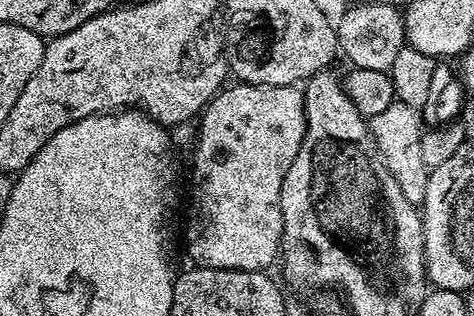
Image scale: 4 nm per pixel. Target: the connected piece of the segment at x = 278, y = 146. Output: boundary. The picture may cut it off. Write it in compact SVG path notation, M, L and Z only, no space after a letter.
M230 83L218 92L214 100L205 107L199 117L201 129L197 132L197 149L193 152L193 201L189 204L189 221L185 224L185 248L193 259L194 265L202 268L222 268L223 270L251 270L263 272L272 269L273 259L278 259L283 238L283 210L281 209L281 191L283 178L299 154L305 137L305 94L297 86L255 86L254 84Z

